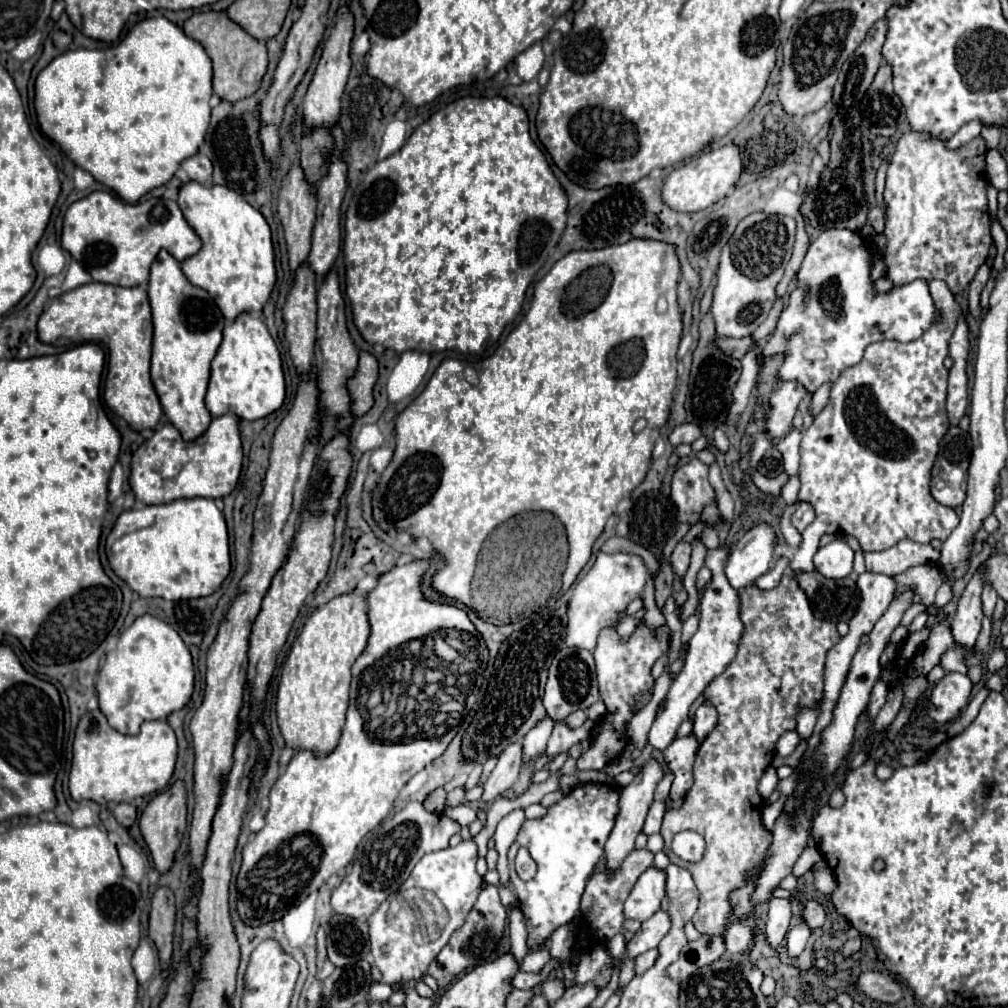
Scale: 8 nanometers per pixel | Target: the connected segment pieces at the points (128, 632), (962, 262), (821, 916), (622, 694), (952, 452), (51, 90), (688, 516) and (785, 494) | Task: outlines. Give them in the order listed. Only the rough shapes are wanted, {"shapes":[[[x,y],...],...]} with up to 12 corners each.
{"shapes":[[[152,614],[106,654],[100,710],[122,734],[184,708],[188,646]],[[908,132],[884,276],[962,294],[992,246],[982,138]],[[816,900],[802,904],[800,916],[808,928],[820,928],[826,920]],[[640,626],[626,642],[602,630],[596,658],[608,712],[578,758],[600,770],[626,748],[634,694],[652,688],[650,668],[668,648]],[[950,426],[932,468],[934,500],[966,500],[970,434]],[[168,18],[56,56],[42,132],[138,202],[198,152],[212,62]],[[694,456],[672,476],[670,498],[678,522],[700,522],[716,504],[708,466]],[[795,475],[781,490],[786,506],[797,501],[799,477]]]}

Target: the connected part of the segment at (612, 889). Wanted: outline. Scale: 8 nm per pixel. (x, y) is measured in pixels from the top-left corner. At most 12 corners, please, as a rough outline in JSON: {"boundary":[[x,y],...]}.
{"boundary":[[632,850],[608,878],[592,874],[580,900],[584,922],[610,940],[626,934],[622,906],[652,852]]}

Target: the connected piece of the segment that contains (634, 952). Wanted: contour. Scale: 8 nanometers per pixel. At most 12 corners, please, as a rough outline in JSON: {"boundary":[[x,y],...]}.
{"boundary":[[658,910],[644,920],[640,930],[626,942],[620,960],[626,960],[658,946],[670,930],[668,912]]}

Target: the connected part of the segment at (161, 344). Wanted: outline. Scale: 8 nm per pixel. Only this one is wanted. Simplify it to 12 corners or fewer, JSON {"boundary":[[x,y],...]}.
{"boundary":[[160,250],[150,266],[152,382],[184,440],[204,406],[224,318]]}

